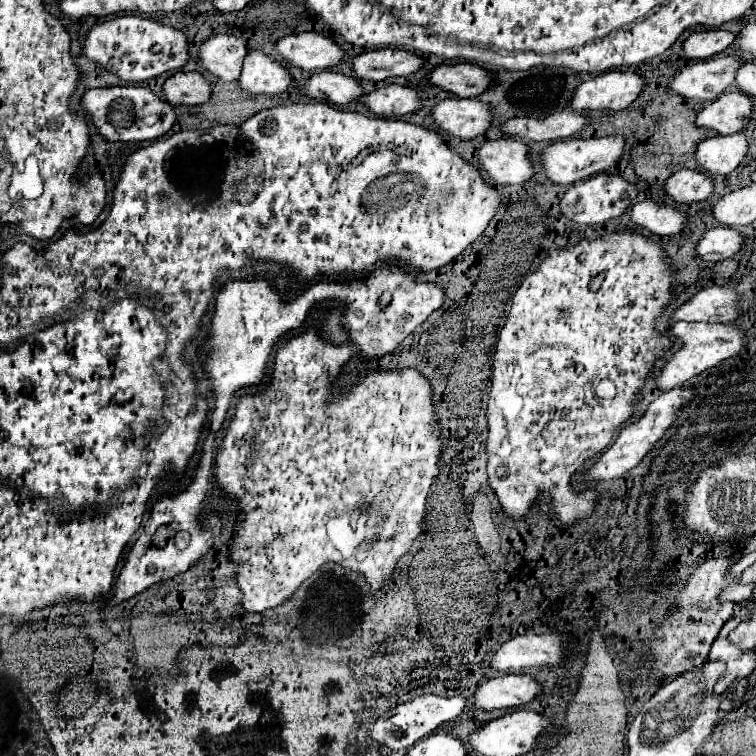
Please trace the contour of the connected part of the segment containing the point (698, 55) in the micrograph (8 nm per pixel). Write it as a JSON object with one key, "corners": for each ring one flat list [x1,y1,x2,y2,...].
{"corners":[[704,30,704,32,694,32,690,38,684,42,684,54,690,60,708,60,720,52,724,52,732,42,734,34,726,30]]}

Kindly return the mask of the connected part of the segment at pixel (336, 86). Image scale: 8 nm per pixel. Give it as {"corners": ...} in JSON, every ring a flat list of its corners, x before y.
{"corners":[[330,70,312,74,306,80,306,84,302,84,302,88,306,88,306,94,310,98,316,98,320,102,334,104,334,106,350,104,364,94,364,88,360,86,356,78,350,78,338,72,330,72]]}

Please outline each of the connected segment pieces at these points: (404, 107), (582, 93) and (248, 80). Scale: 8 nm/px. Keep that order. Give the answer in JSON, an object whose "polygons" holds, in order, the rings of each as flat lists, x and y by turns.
{"polygons":[[[396,84,364,94,360,102,364,102,370,108,370,112,378,116,404,116,414,114,422,108,422,98,416,90]],[[620,70,606,72,582,82,572,96,570,108,576,112,600,108,624,110,640,96,646,84,648,80,636,72,620,72]],[[250,52,244,60,240,86,252,94,280,94,292,84,292,74,286,66,266,56,264,52]]]}

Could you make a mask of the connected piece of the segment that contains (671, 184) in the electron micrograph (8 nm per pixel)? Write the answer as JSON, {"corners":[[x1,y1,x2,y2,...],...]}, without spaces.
{"corners":[[684,168,668,178,664,190,670,198,674,198,676,202,682,202,682,204,702,202,712,196,714,180,702,170]]}

